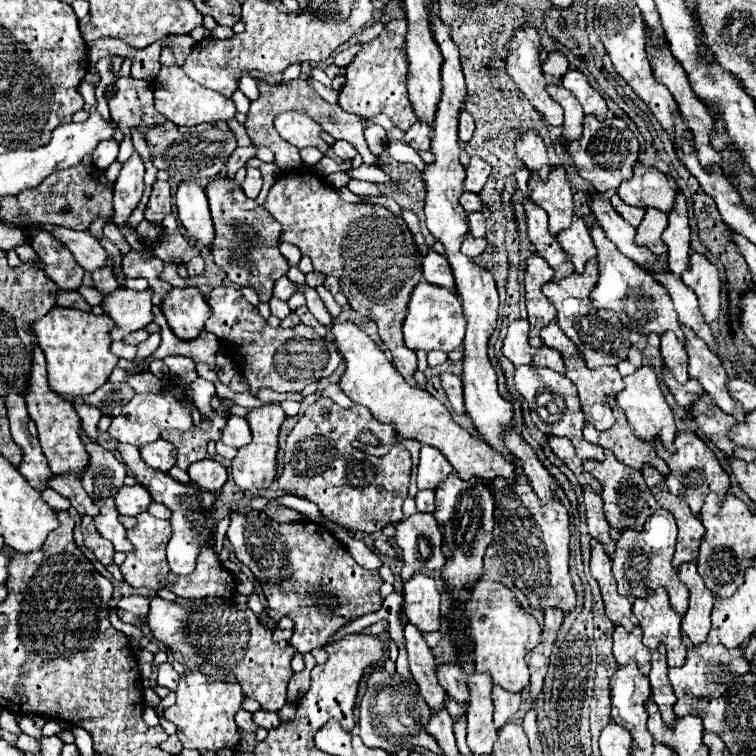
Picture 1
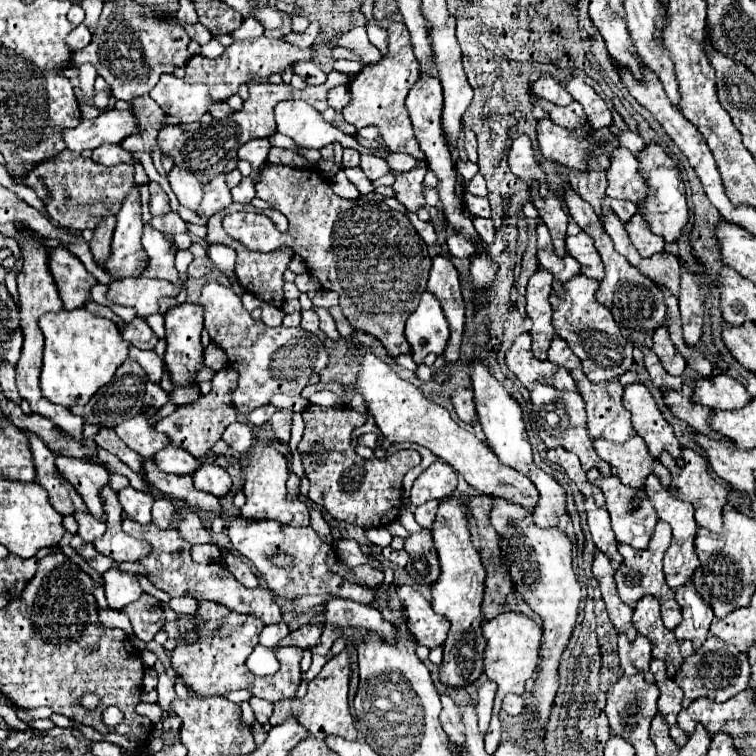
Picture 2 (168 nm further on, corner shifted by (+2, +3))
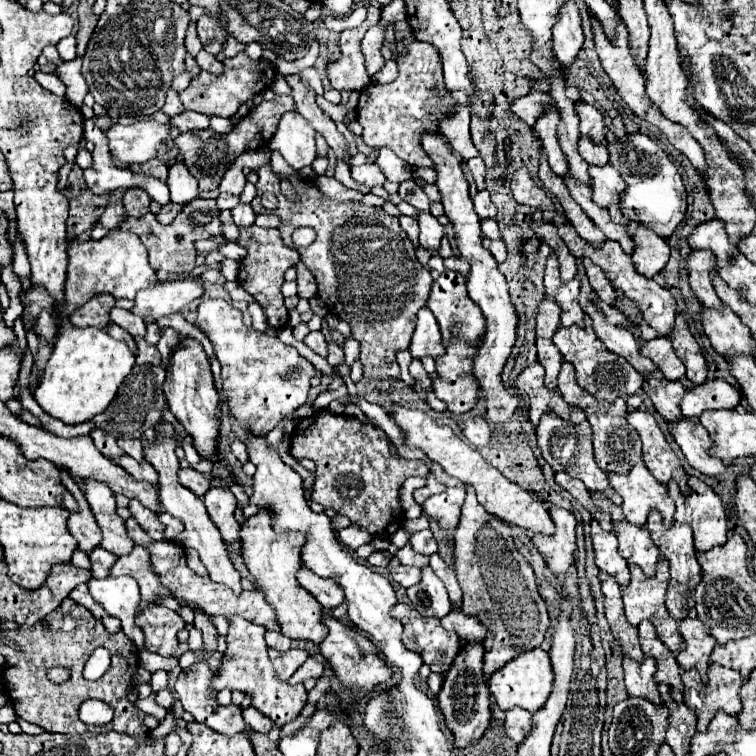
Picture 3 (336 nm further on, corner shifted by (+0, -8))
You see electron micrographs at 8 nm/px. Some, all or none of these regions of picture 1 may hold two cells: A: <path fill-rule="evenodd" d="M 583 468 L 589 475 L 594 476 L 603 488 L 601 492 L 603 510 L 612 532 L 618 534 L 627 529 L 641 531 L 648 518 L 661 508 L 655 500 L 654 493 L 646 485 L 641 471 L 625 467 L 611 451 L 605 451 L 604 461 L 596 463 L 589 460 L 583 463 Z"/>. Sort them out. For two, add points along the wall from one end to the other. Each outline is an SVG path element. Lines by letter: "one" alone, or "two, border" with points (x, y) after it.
A: one

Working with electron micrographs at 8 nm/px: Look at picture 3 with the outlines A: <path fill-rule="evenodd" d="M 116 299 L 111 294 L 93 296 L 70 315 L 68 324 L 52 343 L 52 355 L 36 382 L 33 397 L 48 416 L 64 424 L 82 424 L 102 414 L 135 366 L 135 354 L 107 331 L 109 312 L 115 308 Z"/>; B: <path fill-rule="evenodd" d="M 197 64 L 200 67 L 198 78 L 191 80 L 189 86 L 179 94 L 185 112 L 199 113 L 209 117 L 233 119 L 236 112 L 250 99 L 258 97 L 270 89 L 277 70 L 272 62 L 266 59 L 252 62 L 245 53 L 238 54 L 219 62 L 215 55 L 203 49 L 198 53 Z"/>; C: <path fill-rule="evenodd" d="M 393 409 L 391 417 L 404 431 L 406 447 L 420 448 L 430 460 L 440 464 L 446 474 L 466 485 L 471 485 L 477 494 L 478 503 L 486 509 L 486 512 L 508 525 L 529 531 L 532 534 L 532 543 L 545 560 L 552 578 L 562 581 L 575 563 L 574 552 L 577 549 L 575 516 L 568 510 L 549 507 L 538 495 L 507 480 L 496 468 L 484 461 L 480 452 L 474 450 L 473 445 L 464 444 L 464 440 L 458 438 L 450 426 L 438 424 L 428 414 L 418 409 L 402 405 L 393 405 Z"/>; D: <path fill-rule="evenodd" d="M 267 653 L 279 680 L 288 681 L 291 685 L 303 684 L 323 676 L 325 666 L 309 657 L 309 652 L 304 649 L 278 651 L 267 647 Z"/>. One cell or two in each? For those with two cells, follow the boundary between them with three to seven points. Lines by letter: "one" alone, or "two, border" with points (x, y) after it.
A: two, border (68, 324), (70, 323), (77, 327), (99, 327), (106, 331)
B: two, border (223, 63), (223, 71), (219, 74), (201, 71)
C: two, border (549, 507), (549, 516), (554, 524), (554, 531), (550, 535), (537, 532), (532, 534)
D: two, border (308, 656), (305, 662), (286, 680)

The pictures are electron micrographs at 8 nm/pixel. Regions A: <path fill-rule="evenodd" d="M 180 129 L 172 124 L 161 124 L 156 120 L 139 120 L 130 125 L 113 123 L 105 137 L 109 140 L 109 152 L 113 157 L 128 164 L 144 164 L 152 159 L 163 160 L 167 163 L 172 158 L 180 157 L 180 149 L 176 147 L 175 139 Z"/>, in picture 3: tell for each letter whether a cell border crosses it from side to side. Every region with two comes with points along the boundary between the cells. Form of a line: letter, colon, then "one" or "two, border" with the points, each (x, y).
A: one

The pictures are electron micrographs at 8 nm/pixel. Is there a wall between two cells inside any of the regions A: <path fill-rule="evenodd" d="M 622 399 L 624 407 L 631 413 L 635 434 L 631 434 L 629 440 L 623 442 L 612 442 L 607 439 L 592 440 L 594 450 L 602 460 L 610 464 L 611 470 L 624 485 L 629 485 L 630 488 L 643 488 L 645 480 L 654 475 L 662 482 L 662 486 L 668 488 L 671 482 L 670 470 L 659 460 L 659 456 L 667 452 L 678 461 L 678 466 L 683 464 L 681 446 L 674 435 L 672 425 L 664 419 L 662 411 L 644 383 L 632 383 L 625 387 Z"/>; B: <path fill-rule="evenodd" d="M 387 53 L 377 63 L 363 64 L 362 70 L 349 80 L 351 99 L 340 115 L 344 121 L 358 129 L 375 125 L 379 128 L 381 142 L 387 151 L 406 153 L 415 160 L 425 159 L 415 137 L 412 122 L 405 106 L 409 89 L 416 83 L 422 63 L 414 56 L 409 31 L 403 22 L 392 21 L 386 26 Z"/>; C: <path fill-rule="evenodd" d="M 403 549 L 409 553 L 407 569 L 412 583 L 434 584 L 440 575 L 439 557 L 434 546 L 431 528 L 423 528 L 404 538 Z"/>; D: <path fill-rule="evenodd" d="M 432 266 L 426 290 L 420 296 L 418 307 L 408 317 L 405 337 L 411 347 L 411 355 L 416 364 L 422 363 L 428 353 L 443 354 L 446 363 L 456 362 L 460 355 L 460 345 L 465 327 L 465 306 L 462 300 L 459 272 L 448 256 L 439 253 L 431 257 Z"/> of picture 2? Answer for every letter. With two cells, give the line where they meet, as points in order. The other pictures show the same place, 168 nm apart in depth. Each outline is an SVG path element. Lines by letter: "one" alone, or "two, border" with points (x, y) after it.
A: two, border (635, 434), (645, 443), (648, 452), (658, 458)
B: one
C: one
D: two, border (426, 290), (431, 292), (439, 301), (449, 325), (449, 338), (443, 353)

